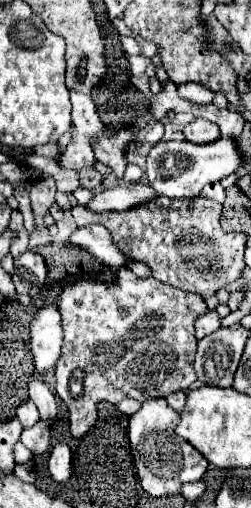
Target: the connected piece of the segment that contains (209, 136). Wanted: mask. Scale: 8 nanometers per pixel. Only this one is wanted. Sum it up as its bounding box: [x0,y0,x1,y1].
[183,118,221,144]

